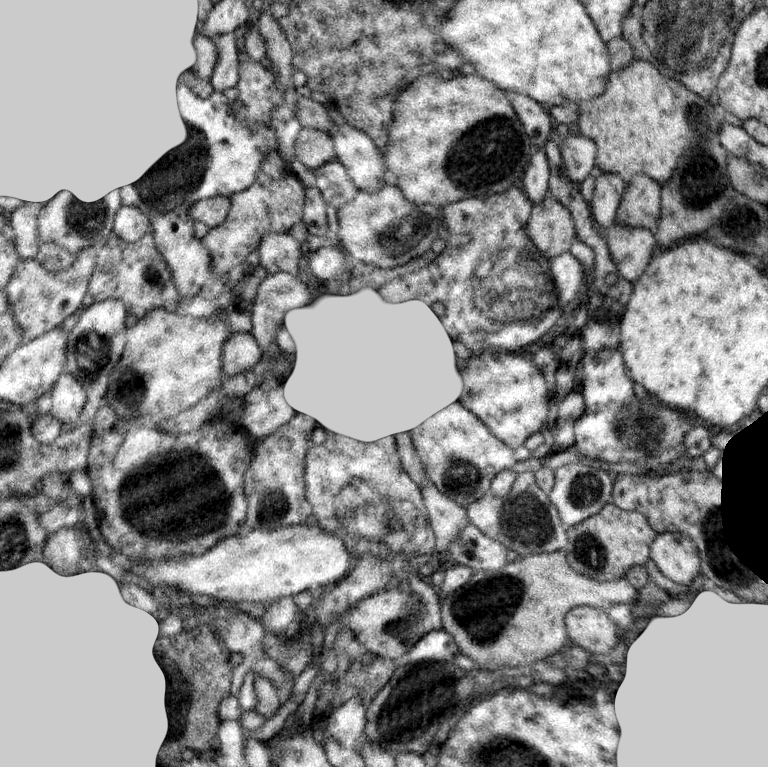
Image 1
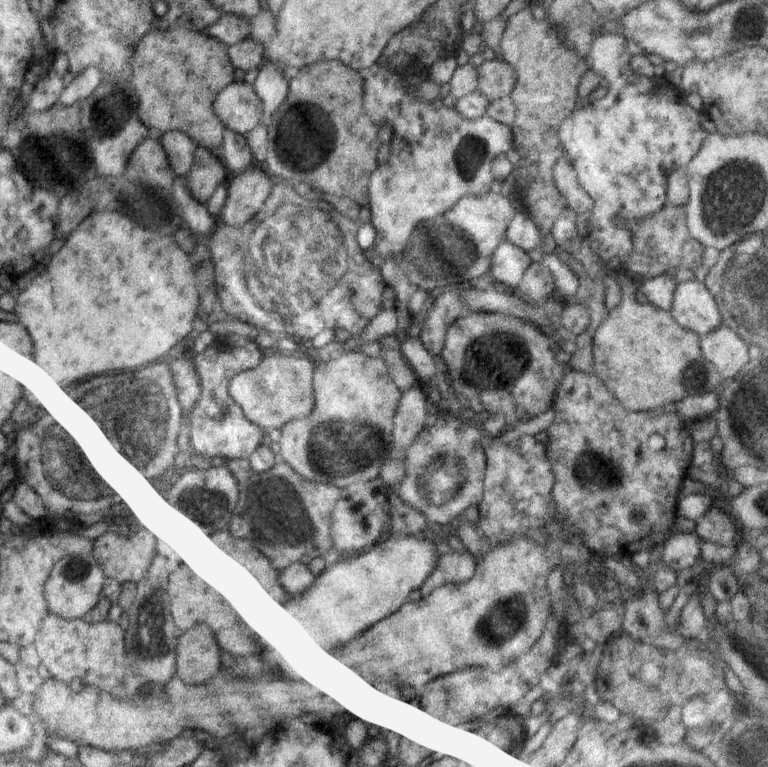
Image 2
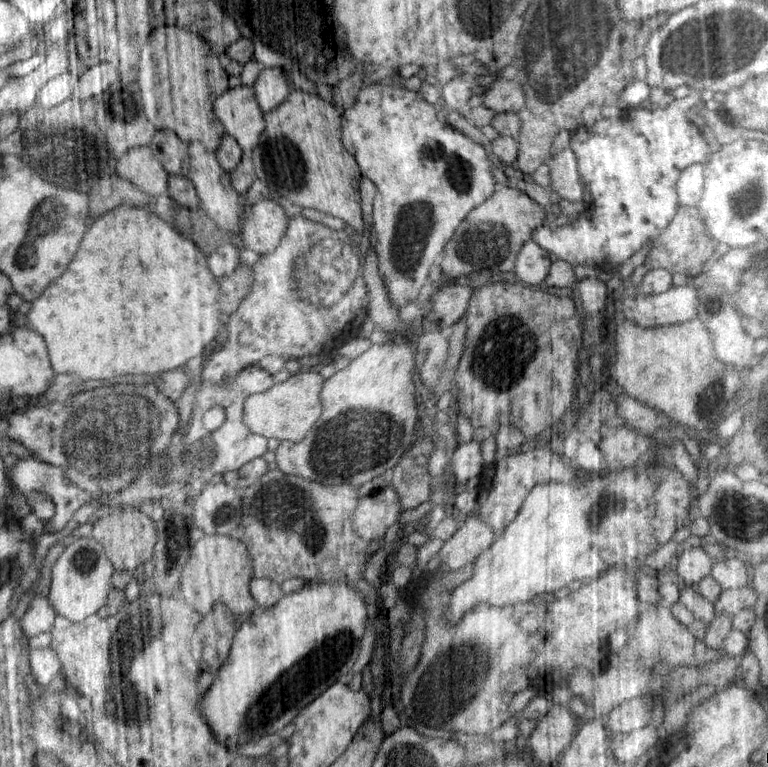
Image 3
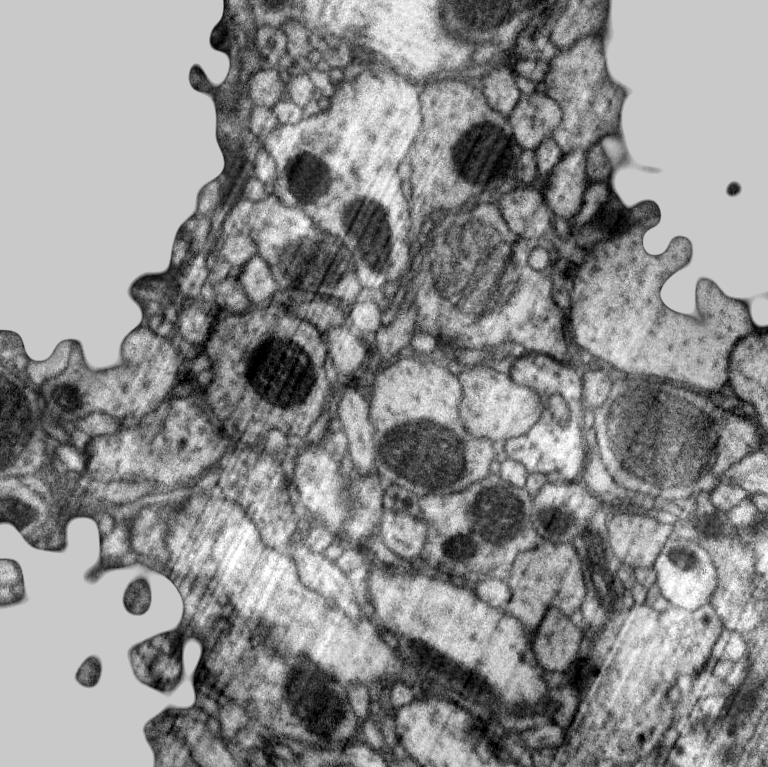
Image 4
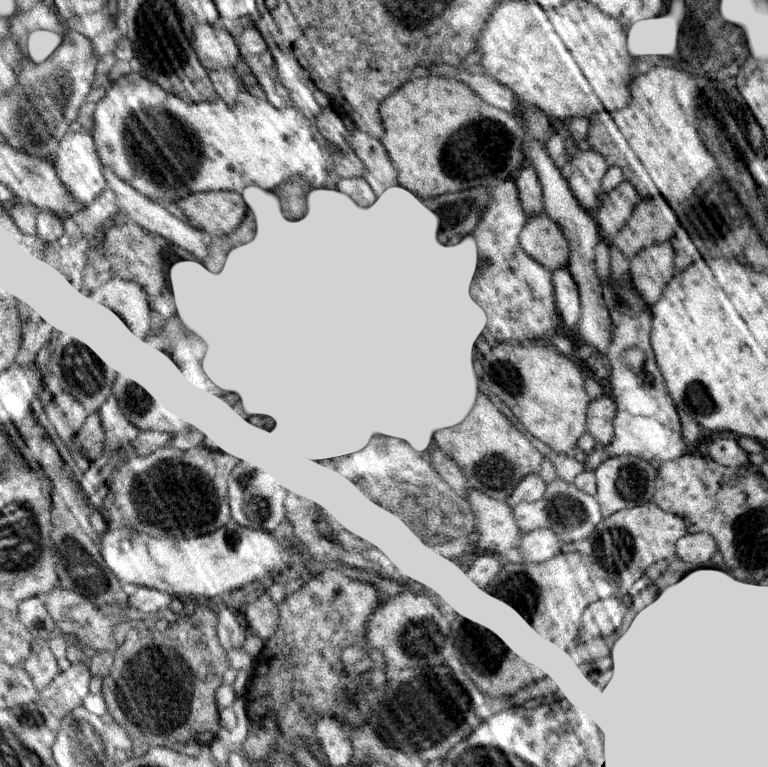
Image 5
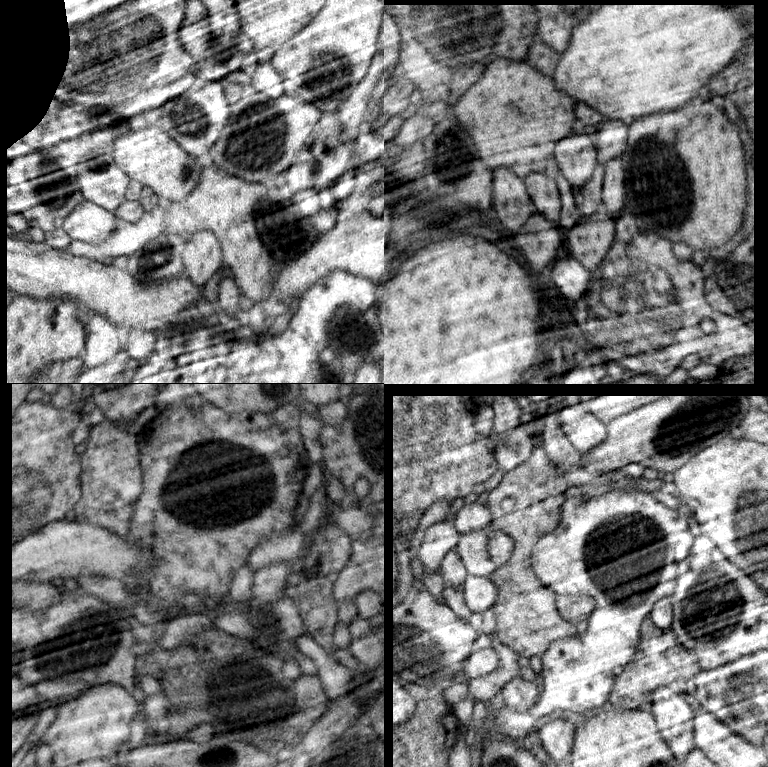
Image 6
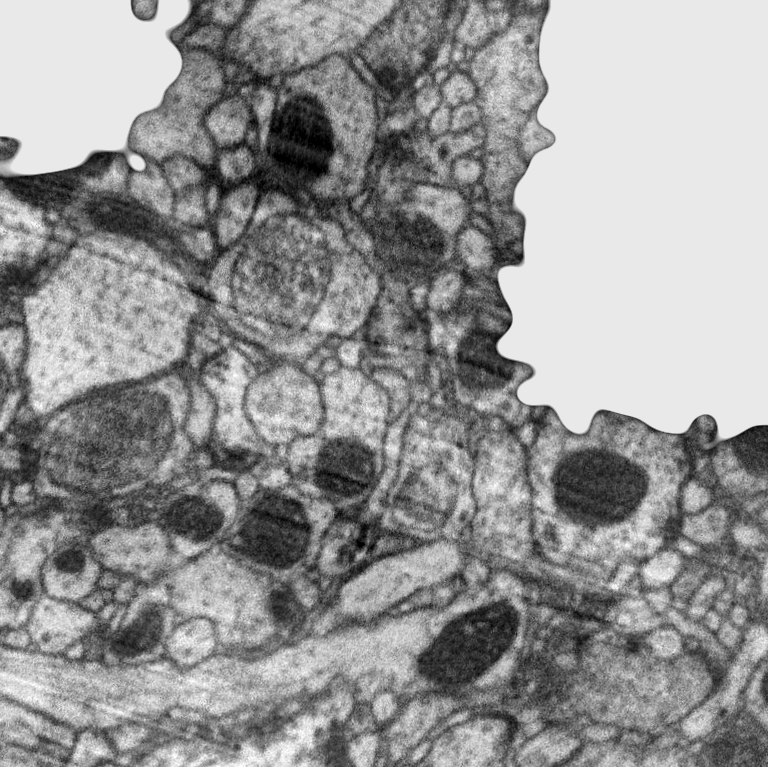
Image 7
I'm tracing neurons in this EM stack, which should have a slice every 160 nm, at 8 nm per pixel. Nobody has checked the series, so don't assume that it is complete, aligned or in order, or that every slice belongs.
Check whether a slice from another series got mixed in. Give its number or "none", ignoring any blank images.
none

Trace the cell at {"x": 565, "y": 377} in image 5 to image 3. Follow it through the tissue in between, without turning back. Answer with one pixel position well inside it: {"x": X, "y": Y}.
{"x": 288, "y": 410}

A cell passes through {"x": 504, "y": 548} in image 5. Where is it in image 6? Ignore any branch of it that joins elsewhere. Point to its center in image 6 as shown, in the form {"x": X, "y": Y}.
{"x": 352, "y": 112}

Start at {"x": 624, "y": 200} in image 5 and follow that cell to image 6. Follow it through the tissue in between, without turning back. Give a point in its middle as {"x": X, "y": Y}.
{"x": 545, "y": 194}

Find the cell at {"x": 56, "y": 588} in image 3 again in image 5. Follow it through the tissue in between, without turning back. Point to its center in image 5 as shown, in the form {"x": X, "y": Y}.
{"x": 695, "y": 548}

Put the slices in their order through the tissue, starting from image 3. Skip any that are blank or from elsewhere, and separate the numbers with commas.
3, 4, 2, 7, 6, 1, 5

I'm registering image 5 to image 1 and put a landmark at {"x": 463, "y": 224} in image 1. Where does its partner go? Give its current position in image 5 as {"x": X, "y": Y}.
{"x": 462, "y": 220}

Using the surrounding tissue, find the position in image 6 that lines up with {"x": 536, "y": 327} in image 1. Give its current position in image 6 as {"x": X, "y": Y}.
{"x": 602, "y": 345}

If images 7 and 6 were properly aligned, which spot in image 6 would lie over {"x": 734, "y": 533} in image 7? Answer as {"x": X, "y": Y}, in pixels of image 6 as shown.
{"x": 360, "y": 539}

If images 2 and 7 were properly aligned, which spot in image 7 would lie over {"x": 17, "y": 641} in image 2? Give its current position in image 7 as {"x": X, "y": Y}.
{"x": 10, "y": 626}

